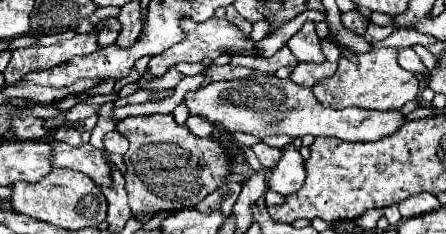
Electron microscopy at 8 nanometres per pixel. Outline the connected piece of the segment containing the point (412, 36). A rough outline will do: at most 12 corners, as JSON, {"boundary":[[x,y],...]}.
{"boundary":[[395,29],[387,39],[373,41],[379,47],[427,47],[429,35],[415,29]]}

